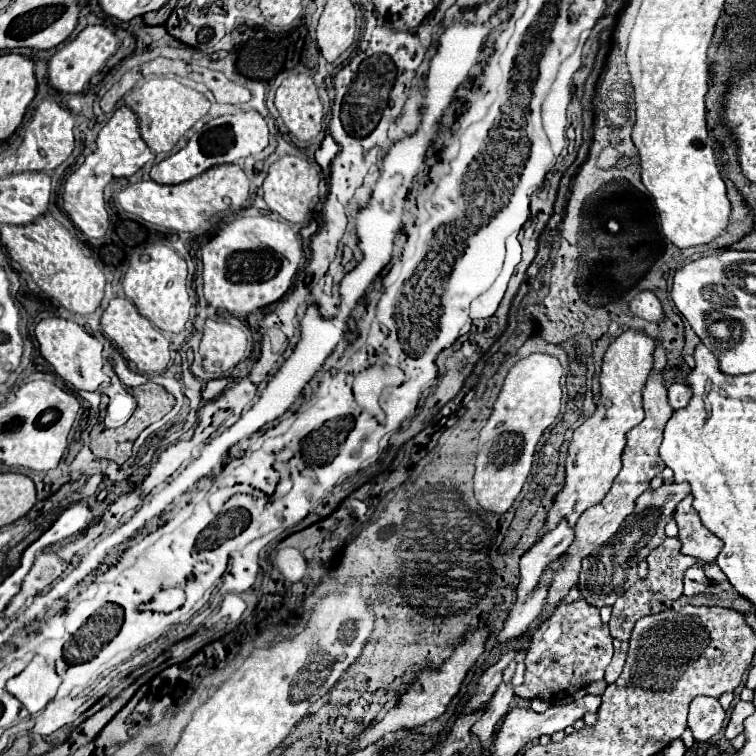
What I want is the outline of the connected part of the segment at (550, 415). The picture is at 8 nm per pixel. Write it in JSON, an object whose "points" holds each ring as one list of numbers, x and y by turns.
{"points":[[530,354,510,368,498,400,494,402,492,416,480,432,474,496,484,510,504,514,520,494,532,468,536,444,542,432,556,420,560,412,560,378,562,366,558,358,548,354]]}

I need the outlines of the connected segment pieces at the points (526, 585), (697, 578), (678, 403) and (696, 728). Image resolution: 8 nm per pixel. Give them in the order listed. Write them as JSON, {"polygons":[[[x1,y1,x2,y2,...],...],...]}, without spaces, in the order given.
{"polygons":[[[560,522,556,526,556,530,544,534,544,538,534,544,522,558,520,558,520,584,516,588,516,602,508,614,508,620,502,628,502,632,498,634,498,646,504,644,504,642,510,642,510,640,516,640,520,638,528,626,540,616,542,608,544,608,544,598,546,598,546,592,548,588,546,586,540,586,540,580,542,580,542,574,546,572,546,568,550,566,552,560,556,560,558,556,564,554,564,550,568,548,568,544,572,544,572,534,574,534,574,528,568,526,568,522]],[[692,564,686,572,684,572,684,596,694,596,694,594,702,594,708,588,708,578,704,574,704,568,700,564]],[[674,382,670,388,668,388,668,398,670,398,670,406,674,410,680,410,684,406,688,406,690,398,692,398,692,390,680,382]],[[700,696,700,698,694,698,690,704,688,728,696,742,708,742,722,728,724,718,726,718,726,712,722,710,716,698]]]}

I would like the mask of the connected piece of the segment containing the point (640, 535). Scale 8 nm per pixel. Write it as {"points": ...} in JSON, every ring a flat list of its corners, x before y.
{"points":[[664,482,660,488,648,488,644,494,638,496,634,512,622,522,620,530,600,548,592,558,584,558,584,566,580,570,578,590,584,596,584,600,594,606,612,606,616,598,626,592,634,582,638,582,636,566,640,560,644,560,664,538,664,526,668,518,672,516,674,508,690,494,688,484,676,484,676,482]]}

